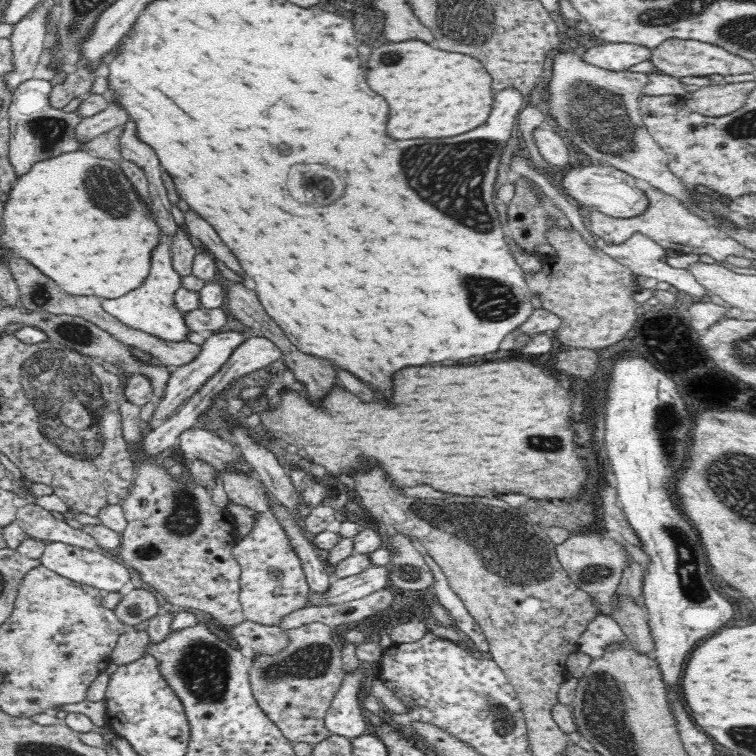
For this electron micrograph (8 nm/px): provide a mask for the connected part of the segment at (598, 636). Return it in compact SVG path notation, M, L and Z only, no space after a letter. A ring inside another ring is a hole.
M599 614L587 624L577 643L580 652L598 658L602 656L608 644L626 642L626 640L622 627L610 615Z

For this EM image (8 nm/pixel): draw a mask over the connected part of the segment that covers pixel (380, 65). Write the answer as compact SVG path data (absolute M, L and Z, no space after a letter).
M419 40L387 43L374 50L366 76L370 88L388 100L388 136L394 140L458 136L486 122L492 110L492 78L478 60L434 50Z

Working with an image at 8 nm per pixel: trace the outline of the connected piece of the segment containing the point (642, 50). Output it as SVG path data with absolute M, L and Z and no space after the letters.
M605 43L588 49L583 60L606 70L626 71L634 64L650 61L652 53L652 48L641 44Z

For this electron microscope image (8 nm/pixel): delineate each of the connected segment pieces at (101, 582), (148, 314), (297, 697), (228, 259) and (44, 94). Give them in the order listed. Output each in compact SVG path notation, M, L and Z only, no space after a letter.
M48 542L40 559L42 566L56 574L100 589L103 593L102 604L110 610L113 610L114 606L122 600L123 595L118 590L131 578L128 569L119 559L112 559L101 552L92 552L63 542Z
M165 240L158 242L150 254L150 270L146 280L138 288L118 298L101 299L101 307L136 330L143 330L170 342L180 342L187 340L189 330L182 319L183 312L174 305L174 292L180 288L181 276L173 269L171 255L170 243Z
M321 622L284 632L288 638L286 648L274 654L258 652L250 659L252 696L288 741L315 745L331 735L324 727L324 718L345 677L341 646L335 638L335 629Z
M192 209L185 212L184 216L187 230L191 235L198 238L198 240L201 240L210 252L212 252L218 260L222 260L230 270L239 276L244 276L244 278L246 278L244 268L238 266L238 259L234 258L234 254L230 252L226 243L218 238L218 234L214 232L214 228L212 228L204 218L200 217L198 213L192 211Z
M37 76L19 84L9 104L9 159L17 176L30 172L33 164L54 158L65 153L78 151L83 148L78 144L74 132L80 124L76 112L66 113L62 109L50 107L49 94L52 90L49 76Z

